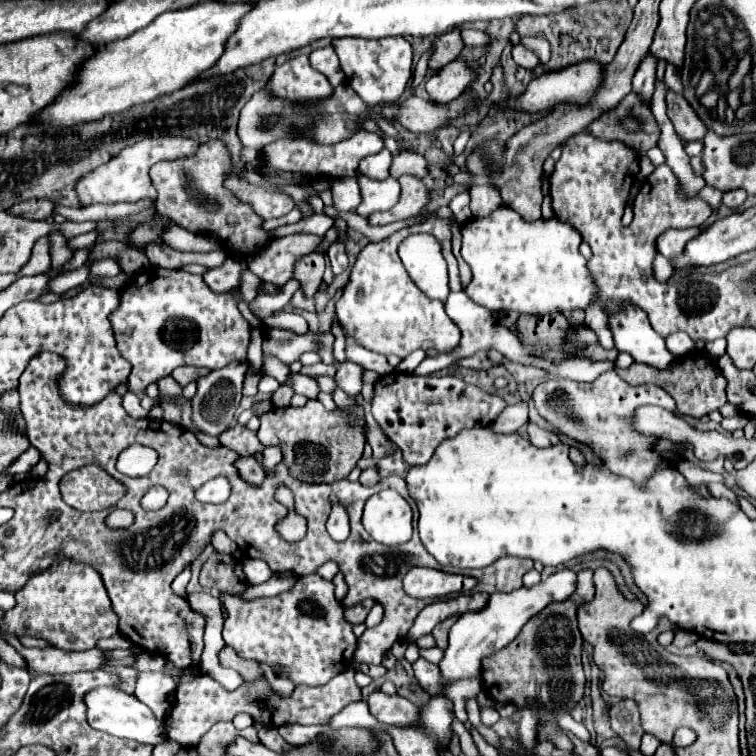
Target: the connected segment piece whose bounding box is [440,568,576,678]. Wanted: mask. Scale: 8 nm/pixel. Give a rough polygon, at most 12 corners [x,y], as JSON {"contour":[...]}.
{"contour":[[564,568],[532,588],[492,594],[450,628],[444,678],[476,678],[484,656],[576,588]]}

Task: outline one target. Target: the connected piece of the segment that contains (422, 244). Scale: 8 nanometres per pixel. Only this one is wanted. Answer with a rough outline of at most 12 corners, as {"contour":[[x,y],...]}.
{"contour":[[432,234],[408,236],[398,252],[428,298],[448,298],[447,264]]}

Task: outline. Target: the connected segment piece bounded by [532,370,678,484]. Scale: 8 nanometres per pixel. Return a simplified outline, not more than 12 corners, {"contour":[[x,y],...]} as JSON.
{"contour":[[544,380],[532,400],[560,434],[644,484],[674,454],[632,428],[632,412],[672,396],[624,384]]}

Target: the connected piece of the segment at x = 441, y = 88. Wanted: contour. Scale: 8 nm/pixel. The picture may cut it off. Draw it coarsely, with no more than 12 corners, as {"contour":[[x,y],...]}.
{"contour":[[454,60],[426,82],[432,102],[456,100],[476,74]]}

